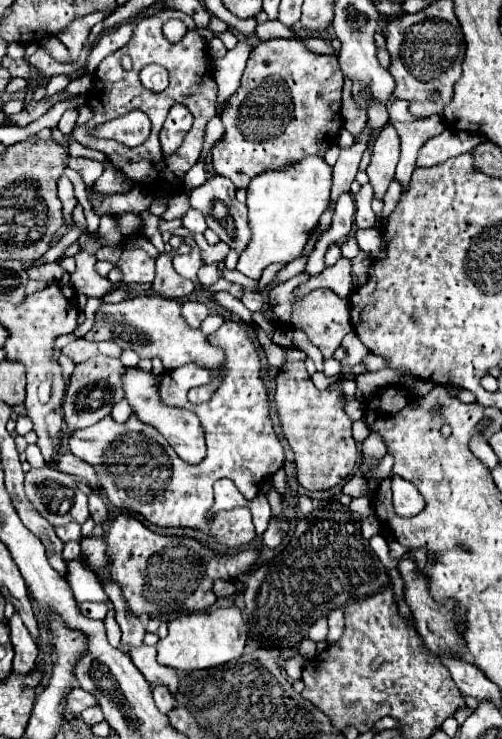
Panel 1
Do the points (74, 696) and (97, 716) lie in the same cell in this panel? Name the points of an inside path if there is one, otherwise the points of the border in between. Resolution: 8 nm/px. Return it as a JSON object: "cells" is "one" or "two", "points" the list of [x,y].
{"cells":"two","points":[[79,717],[80,713],[83,712],[83,710],[86,710],[87,708],[100,707]]}

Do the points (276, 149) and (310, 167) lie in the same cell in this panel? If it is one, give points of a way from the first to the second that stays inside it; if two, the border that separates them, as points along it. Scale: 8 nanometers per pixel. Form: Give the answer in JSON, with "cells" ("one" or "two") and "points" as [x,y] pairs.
{"cells":"two","points":[[246,189],[249,187],[251,180],[255,176],[259,176],[259,174],[269,170],[283,170],[290,165],[302,162],[309,156],[323,157]]}

